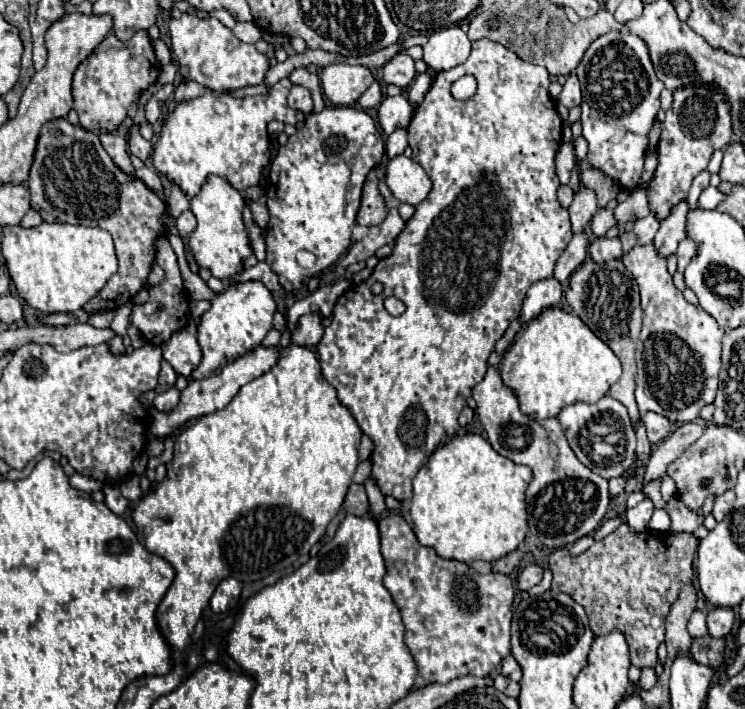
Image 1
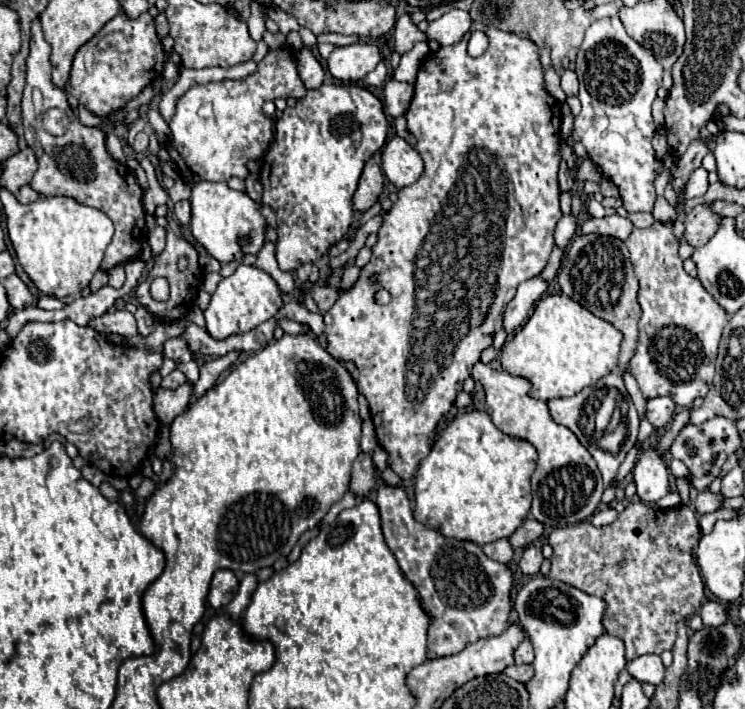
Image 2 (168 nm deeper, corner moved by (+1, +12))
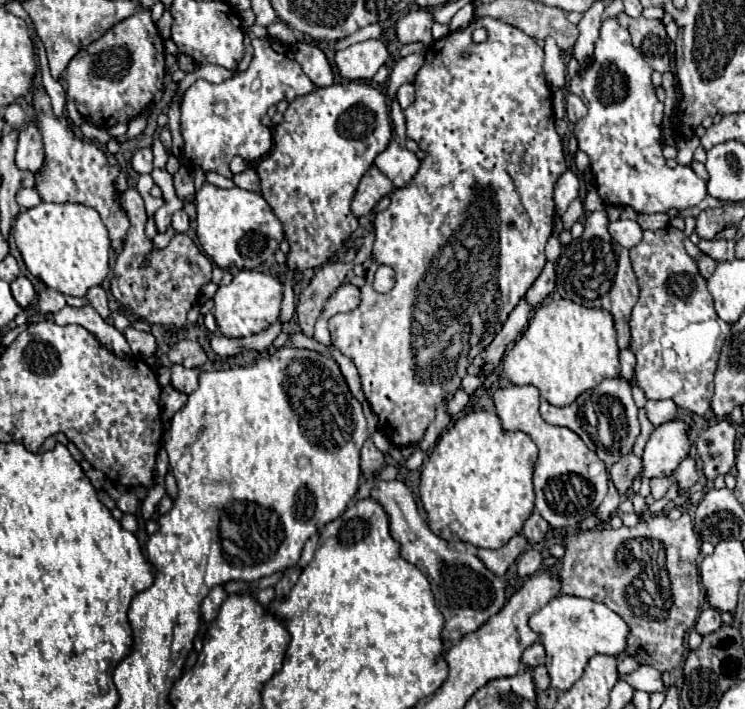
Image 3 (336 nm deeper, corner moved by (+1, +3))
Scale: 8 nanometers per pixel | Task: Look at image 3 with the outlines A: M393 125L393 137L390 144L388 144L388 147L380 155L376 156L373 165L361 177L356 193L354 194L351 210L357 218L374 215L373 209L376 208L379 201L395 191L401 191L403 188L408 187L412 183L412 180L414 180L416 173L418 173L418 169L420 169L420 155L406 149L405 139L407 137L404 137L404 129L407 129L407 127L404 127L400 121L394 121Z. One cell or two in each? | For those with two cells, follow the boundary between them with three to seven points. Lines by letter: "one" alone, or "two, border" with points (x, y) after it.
A: two, border (373, 163), (386, 177), (396, 190)

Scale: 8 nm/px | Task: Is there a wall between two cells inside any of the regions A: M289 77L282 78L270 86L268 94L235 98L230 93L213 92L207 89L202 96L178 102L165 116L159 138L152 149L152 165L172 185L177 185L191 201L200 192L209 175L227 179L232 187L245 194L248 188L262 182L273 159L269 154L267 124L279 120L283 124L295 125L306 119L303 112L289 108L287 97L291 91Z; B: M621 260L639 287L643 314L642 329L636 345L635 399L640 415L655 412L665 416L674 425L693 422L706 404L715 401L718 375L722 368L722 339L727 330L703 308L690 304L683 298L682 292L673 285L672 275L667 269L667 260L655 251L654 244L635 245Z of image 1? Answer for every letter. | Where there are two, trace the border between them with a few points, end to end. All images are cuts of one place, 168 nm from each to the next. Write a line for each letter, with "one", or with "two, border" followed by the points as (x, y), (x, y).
A: one
B: one

